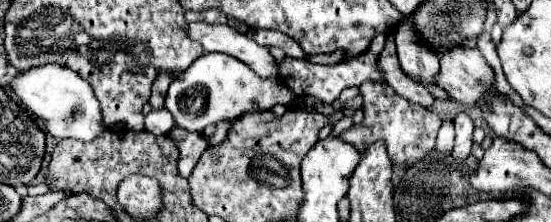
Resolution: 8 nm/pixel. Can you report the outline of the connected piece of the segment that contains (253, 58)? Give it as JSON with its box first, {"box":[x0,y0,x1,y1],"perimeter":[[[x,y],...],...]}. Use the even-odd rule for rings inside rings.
{"box":[185,21,277,77],"perimeter":[[[193,21],[187,23],[185,31],[193,41],[201,43],[205,51],[227,53],[249,65],[259,77],[277,77],[277,63],[267,51],[267,47],[257,45],[253,39],[233,27]]]}

